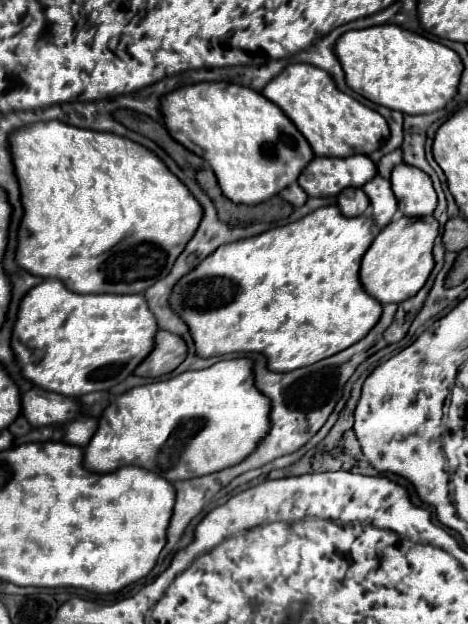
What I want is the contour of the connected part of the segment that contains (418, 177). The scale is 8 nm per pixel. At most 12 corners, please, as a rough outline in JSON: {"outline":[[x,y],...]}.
{"outline":[[405,162],[391,188],[405,216],[429,216],[437,206],[431,178]]}

